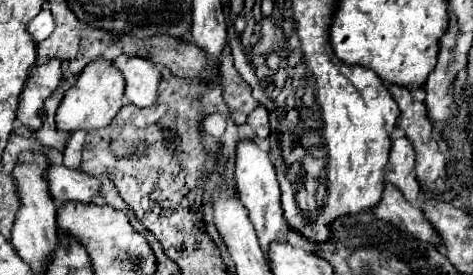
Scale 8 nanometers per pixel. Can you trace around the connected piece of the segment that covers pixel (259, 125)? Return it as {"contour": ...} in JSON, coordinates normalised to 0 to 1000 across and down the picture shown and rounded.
{"contour":[[[552,385],[539,393],[539,400],[526,415],[522,451],[531,458],[535,487],[548,495],[548,502],[564,502],[569,480],[573,480],[573,465],[569,465],[569,429],[564,429],[564,400],[552,393]]]}

